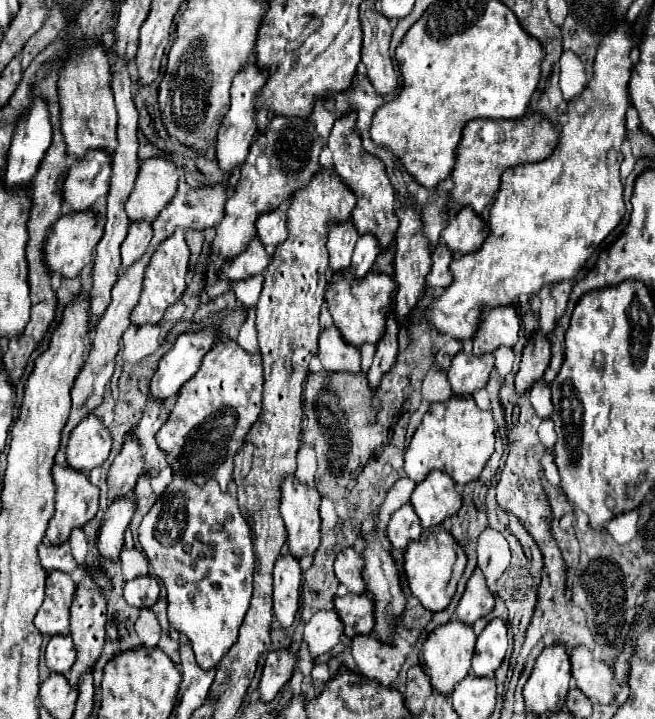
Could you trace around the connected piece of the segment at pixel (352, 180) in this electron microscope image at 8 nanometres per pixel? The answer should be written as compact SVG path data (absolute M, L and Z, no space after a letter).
M354 111L342 115L340 119L336 119L334 127L332 127L332 133L330 133L330 139L328 139L328 147L332 149L334 153L334 169L336 173L342 177L342 181L354 191L358 203L356 203L356 209L352 211L352 223L354 227L358 229L360 235L364 233L372 233L378 237L380 245L386 249L388 243L394 239L394 233L398 229L398 217L394 213L394 205L396 205L396 199L394 199L394 189L390 185L390 179L384 171L384 163L366 153L364 147L362 147L362 139L356 131L356 115Z

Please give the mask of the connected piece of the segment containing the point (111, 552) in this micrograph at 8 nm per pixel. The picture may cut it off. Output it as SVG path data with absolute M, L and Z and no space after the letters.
M134 497L118 499L118 503L112 503L106 509L100 535L98 535L98 551L104 559L110 559L110 561L120 559L120 551L124 547L124 531L130 525L134 509L136 509Z

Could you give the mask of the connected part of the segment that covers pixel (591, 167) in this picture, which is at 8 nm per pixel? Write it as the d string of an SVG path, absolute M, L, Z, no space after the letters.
M620 23L614 31L610 31L610 35L602 39L602 47L598 47L592 81L578 97L568 101L568 119L560 129L560 143L554 153L544 161L516 165L504 171L502 187L490 209L488 237L484 239L478 251L466 253L450 263L454 281L442 291L440 297L434 299L426 315L426 319L438 333L458 341L474 339L480 327L480 317L486 309L516 305L520 295L532 297L548 283L554 285L558 281L572 279L584 267L594 249L620 223L626 211L622 195L624 187L620 187L620 145L626 139L624 115L630 101L626 85L632 71L628 55L634 45L634 37L630 35L630 27L626 23Z

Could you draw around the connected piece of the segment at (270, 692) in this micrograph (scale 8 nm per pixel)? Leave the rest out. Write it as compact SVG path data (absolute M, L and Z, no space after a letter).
M280 649L280 651L272 651L266 657L266 665L262 671L262 679L260 679L260 699L264 703L272 701L276 697L276 693L288 683L292 671L294 671L294 663L296 663L296 655L292 655L290 649Z

